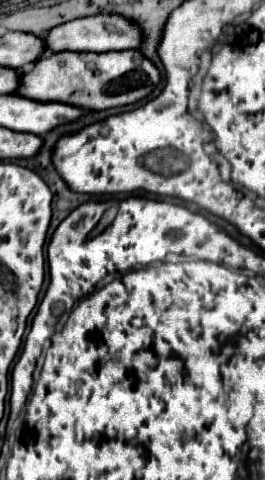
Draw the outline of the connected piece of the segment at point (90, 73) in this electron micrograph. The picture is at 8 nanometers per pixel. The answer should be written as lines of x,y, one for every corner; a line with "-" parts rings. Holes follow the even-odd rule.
140,51
112,53
54,53
34,63
34,69
22,77
18,95
34,101
60,101
92,111
104,111
134,105
148,97
160,85
158,67
-
96,63
96,67
88,67

